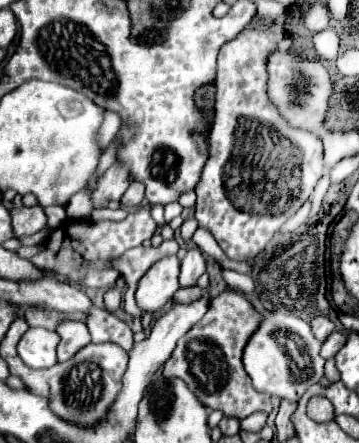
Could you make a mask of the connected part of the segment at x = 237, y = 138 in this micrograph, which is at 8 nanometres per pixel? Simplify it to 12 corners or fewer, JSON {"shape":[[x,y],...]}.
{"shape":[[272,22],[218,52],[194,216],[260,254],[324,176],[268,98]]}

